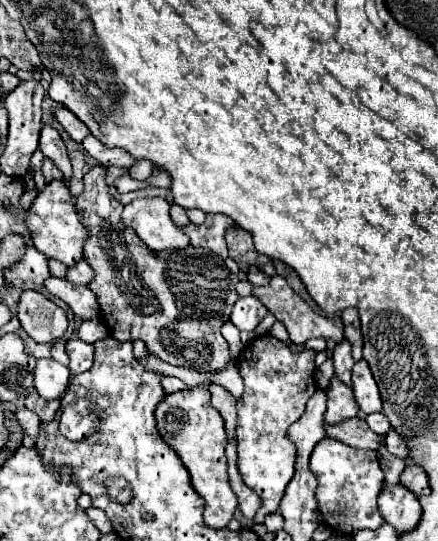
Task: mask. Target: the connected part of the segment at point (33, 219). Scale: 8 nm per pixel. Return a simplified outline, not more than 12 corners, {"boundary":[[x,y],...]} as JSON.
{"boundary":[[63,181],[39,191],[25,223],[35,249],[67,267],[89,231]]}

